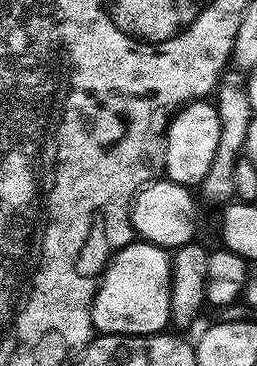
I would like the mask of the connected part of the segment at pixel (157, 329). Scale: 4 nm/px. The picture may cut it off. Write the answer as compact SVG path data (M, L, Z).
M132 243L116 253L95 295L91 314L96 330L116 337L153 337L171 325L173 257L159 245Z

